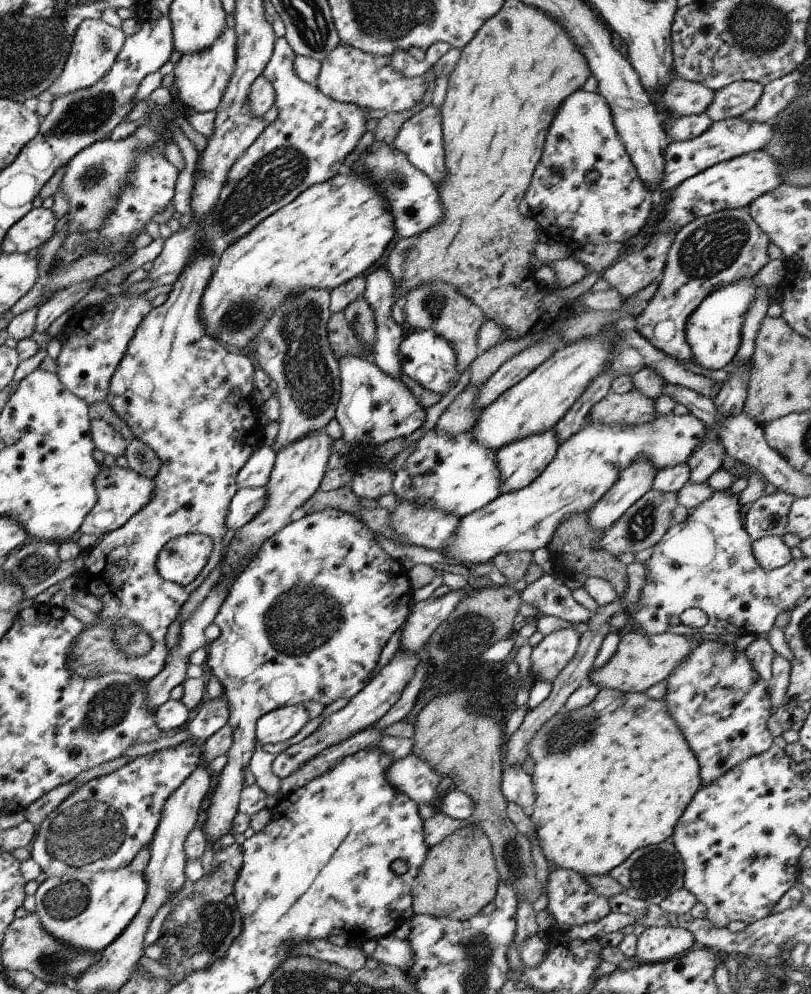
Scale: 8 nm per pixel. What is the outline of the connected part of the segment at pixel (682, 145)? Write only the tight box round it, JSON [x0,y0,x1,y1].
[658,117,775,193]

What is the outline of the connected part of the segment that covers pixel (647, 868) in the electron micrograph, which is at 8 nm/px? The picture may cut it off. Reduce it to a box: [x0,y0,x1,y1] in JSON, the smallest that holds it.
[607,838,685,905]

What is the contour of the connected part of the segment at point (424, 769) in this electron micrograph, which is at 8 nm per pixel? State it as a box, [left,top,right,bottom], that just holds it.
[386,754,443,805]

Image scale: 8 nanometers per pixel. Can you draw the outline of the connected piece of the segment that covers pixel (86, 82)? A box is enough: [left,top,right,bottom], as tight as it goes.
[36,19,125,100]

